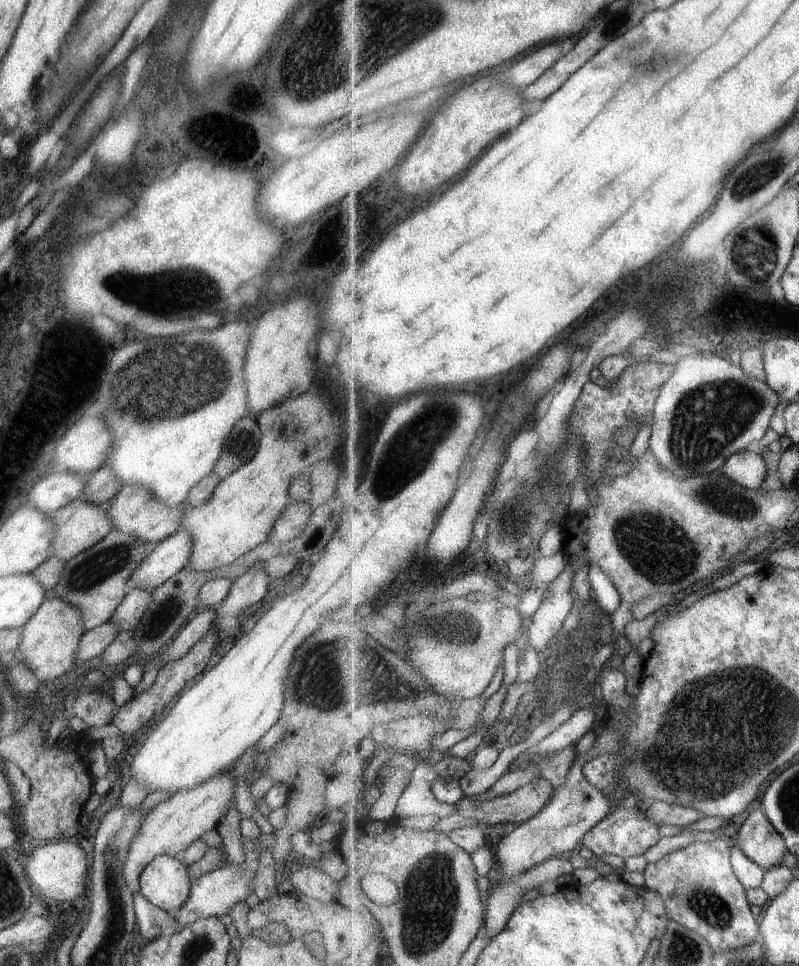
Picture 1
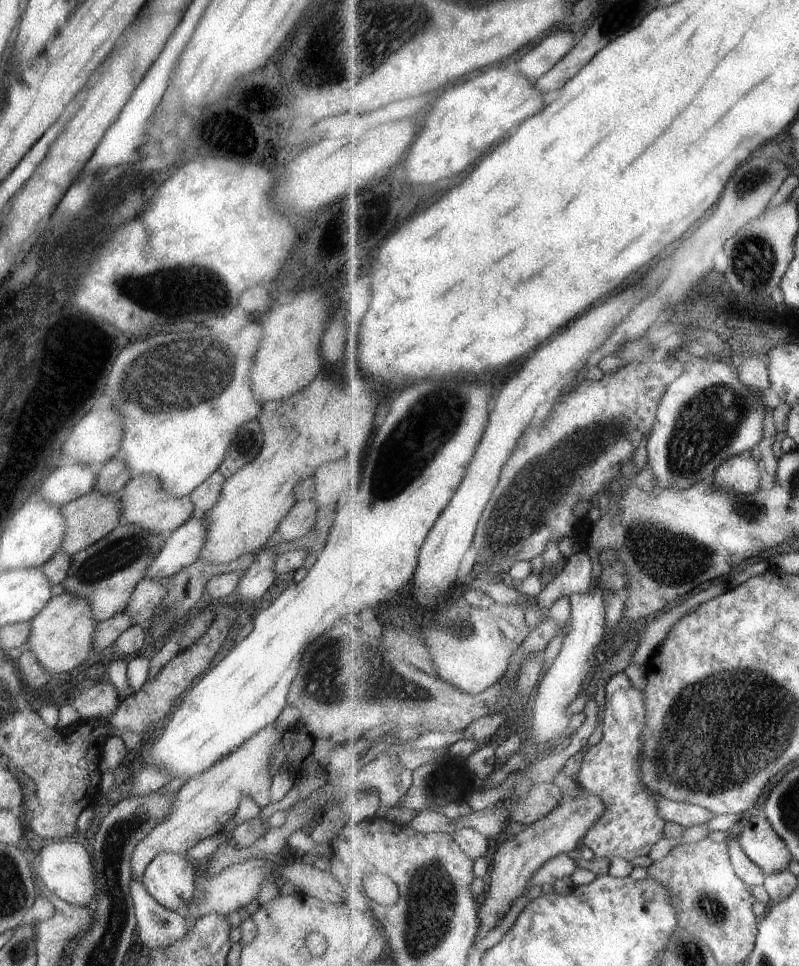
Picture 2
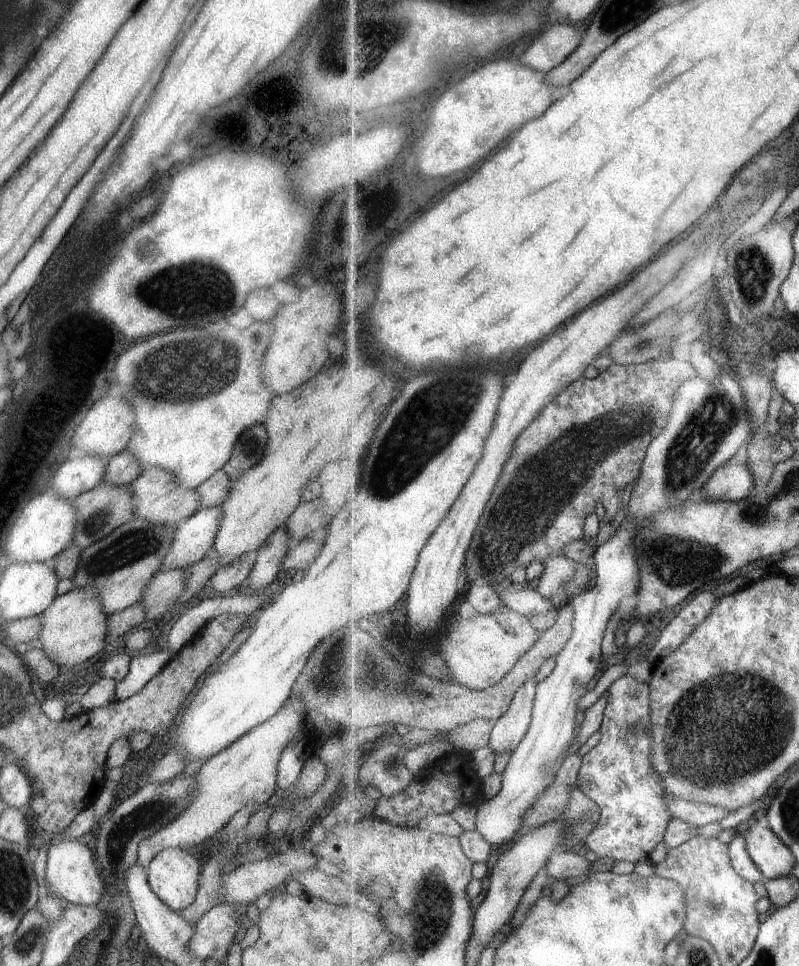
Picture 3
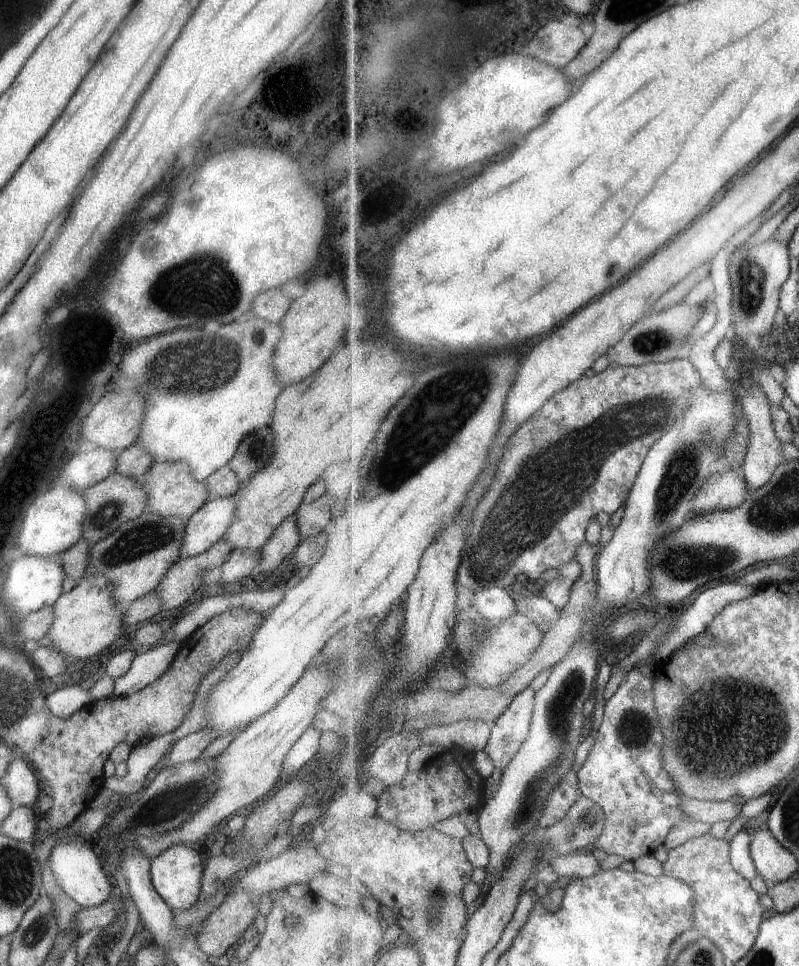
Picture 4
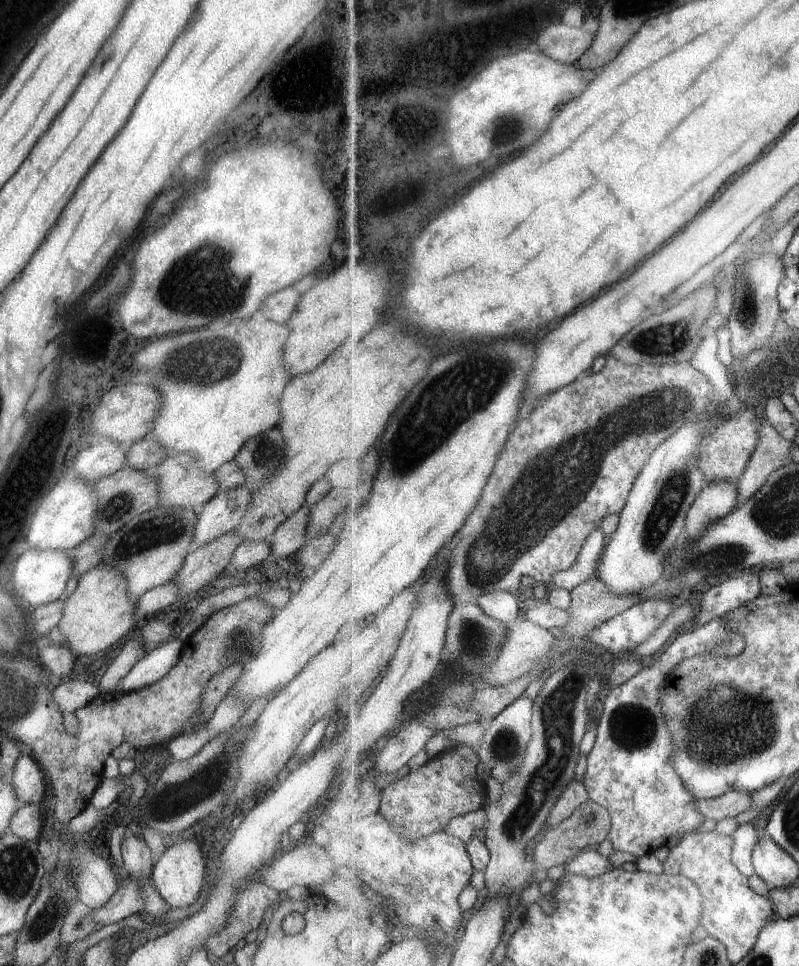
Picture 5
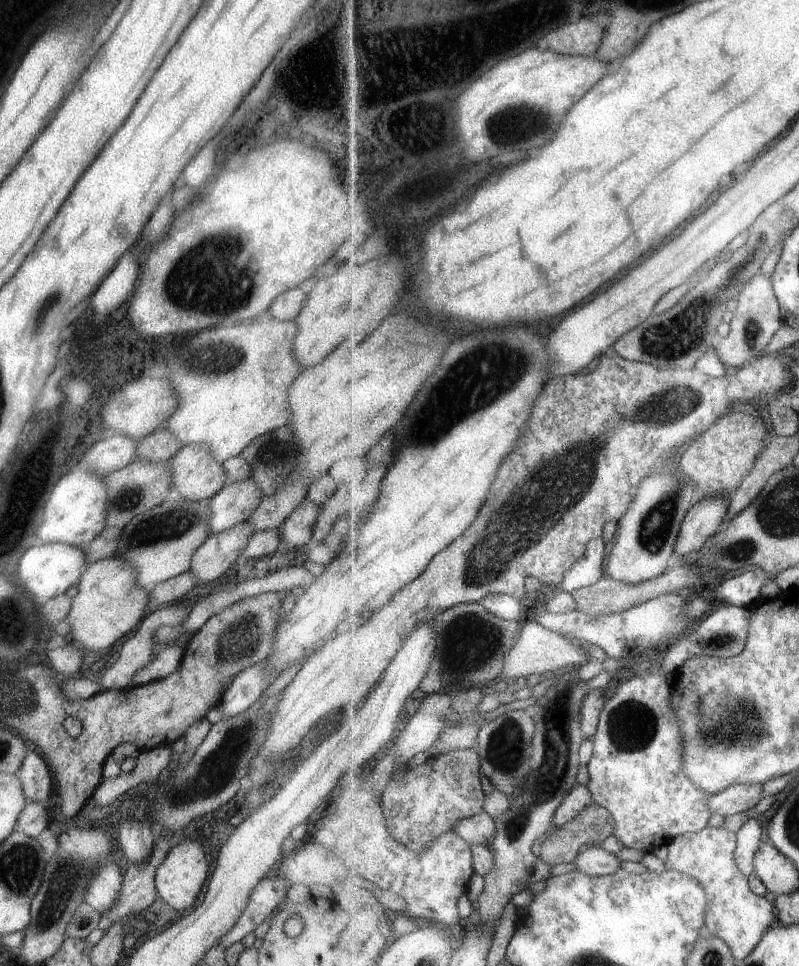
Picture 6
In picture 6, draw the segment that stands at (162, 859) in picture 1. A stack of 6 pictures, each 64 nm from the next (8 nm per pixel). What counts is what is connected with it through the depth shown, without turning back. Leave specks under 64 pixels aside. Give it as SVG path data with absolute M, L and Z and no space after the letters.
M180 837L173 845L154 874L154 887L165 906L176 911L187 910L195 904L201 886L205 884L209 864L205 859L201 844L191 838Z

